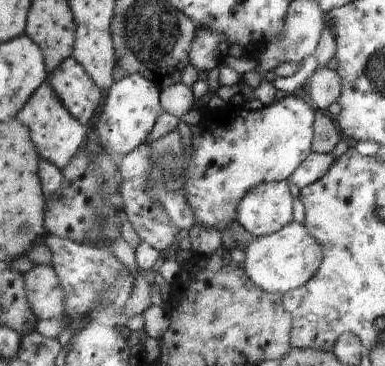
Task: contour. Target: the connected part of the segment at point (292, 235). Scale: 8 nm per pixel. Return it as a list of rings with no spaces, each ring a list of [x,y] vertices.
[[[290,221],[284,228],[270,235],[254,238],[245,251],[245,272],[254,285],[272,293],[285,294],[301,288],[314,277],[322,261],[320,243],[316,243],[305,226],[296,221]]]

